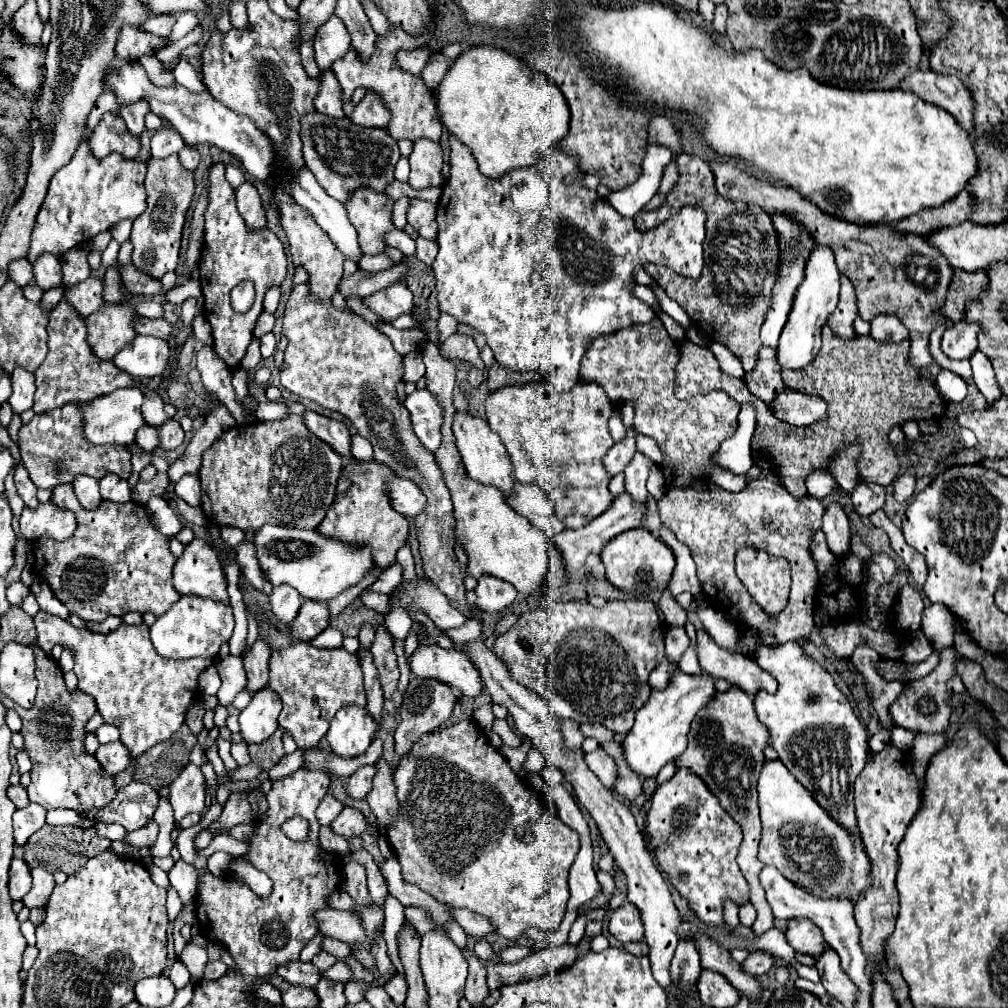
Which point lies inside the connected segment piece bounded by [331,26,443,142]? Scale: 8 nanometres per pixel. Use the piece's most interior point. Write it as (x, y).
(412, 103)

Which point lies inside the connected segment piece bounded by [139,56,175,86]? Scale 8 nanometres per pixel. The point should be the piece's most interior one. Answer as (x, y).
(157, 73)

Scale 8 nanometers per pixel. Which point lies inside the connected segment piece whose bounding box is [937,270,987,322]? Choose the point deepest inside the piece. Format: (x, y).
(964, 285)

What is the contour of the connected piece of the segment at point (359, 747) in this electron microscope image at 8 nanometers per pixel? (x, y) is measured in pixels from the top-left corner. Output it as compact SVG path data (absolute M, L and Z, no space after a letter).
M349 704L349 706L343 706L331 718L331 726L327 730L327 742L335 754L351 758L367 750L377 730L379 730L379 724L367 712L365 706Z

